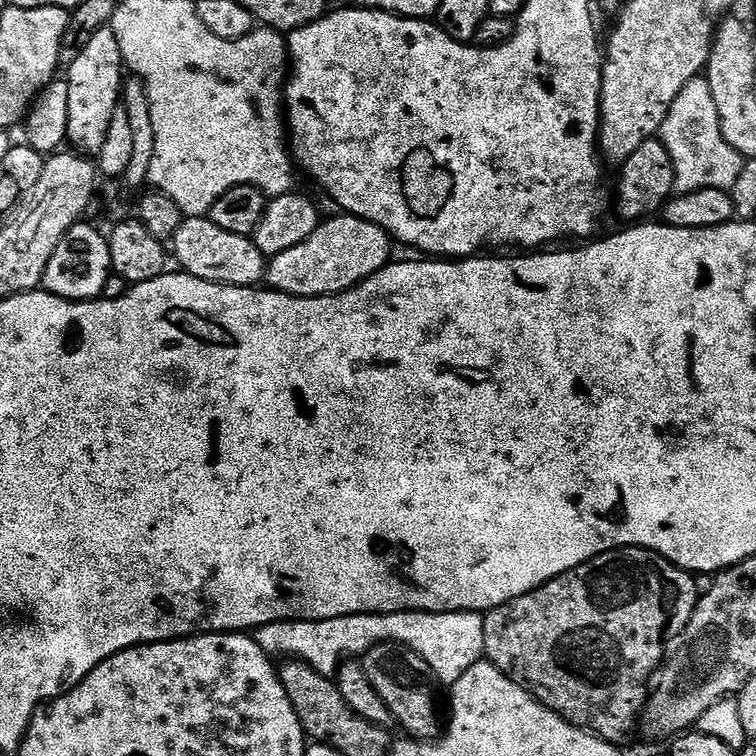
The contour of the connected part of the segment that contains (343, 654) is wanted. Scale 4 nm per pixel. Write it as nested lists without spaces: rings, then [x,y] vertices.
[[[367,612],[366,614],[354,614],[353,616],[339,616],[338,618],[330,618],[329,620],[279,620],[278,622],[270,622],[264,624],[261,628],[255,629],[254,639],[258,642],[258,646],[269,657],[284,656],[280,658],[291,658],[300,660],[304,664],[308,664],[318,674],[329,678],[335,677],[337,670],[345,660],[363,657],[364,653],[370,651],[374,646],[379,644],[400,644],[404,648],[409,648],[414,654],[418,654],[432,668],[432,676],[437,681],[440,680],[445,686],[451,686],[458,682],[458,678],[462,678],[462,674],[466,674],[466,670],[470,670],[470,666],[474,666],[478,661],[485,659],[484,647],[486,646],[486,630],[484,629],[484,616],[479,612]]]

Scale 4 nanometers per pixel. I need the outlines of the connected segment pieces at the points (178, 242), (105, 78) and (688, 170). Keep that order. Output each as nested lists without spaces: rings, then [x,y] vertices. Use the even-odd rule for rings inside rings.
[[[189,216],[182,222],[182,226],[174,233],[170,241],[170,252],[181,269],[189,276],[197,276],[215,284],[229,284],[239,288],[250,288],[260,283],[266,276],[266,258],[262,250],[258,250],[252,236],[230,234],[230,230],[222,230],[222,226],[214,226],[214,222],[203,216]]]
[[[111,27],[98,30],[90,42],[74,58],[72,64],[67,65],[66,81],[69,84],[69,126],[67,143],[73,149],[84,154],[99,154],[102,142],[106,142],[106,130],[110,130],[110,118],[114,118],[116,109],[122,100],[122,85],[126,79],[126,65],[122,58],[122,50],[118,50],[118,38],[114,38]]]
[[[704,78],[691,80],[686,82],[686,86],[682,86],[682,94],[674,98],[674,106],[670,106],[670,114],[666,114],[666,122],[662,122],[658,138],[666,146],[666,150],[670,150],[677,193],[711,188],[730,190],[738,179],[738,174],[742,174],[745,159],[722,136],[714,97]]]

